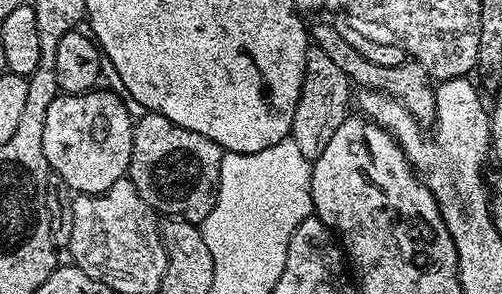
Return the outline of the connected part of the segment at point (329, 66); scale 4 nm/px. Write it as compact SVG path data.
M309 47L306 54L304 81L298 98L298 106L294 106L294 122L290 133L294 146L302 150L302 158L310 162L317 160L322 150L326 150L330 138L334 138L334 130L342 126L342 122L350 112L348 88L350 89L349 78L346 74L342 74L339 66L327 54L322 54L320 48Z

